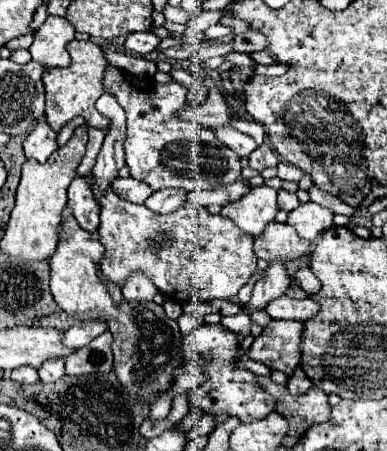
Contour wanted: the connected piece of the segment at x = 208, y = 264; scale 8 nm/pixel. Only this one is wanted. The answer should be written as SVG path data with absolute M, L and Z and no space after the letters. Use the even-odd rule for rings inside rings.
M112 190L100 200L102 212L100 212L100 242L104 244L106 252L102 258L102 274L106 280L110 280L116 286L124 286L132 274L142 272L152 284L164 294L164 298L178 302L180 306L194 302L194 300L228 300L252 278L256 272L256 254L254 254L254 238L246 232L242 232L232 220L226 220L220 214L210 214L204 206L196 206L192 202L182 204L172 214L154 214L146 206L138 206L132 202L122 200Z

